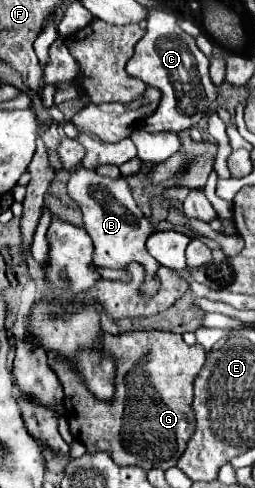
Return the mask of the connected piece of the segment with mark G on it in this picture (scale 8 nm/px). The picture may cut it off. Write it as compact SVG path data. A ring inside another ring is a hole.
M123 332L119 336L101 334L103 352L115 358L115 400L103 404L95 400L79 374L71 368L71 360L51 352L49 366L59 376L59 382L65 390L65 416L71 428L71 434L87 446L87 452L107 452L115 464L119 466L139 466L143 470L161 468L167 470L177 464L179 456L187 448L187 440L191 440L191 432L195 432L195 416L191 416L191 396L193 396L193 380L205 364L205 350L199 344L185 344L179 334L171 332Z

